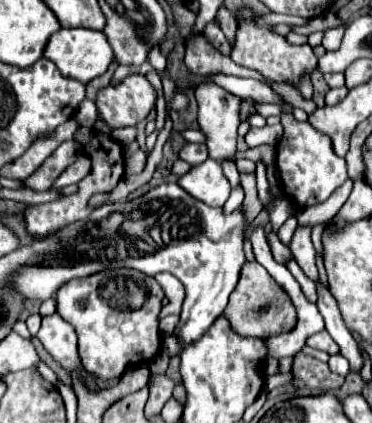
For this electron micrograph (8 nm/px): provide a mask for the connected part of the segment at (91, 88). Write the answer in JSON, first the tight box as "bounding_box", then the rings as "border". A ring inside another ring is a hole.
{"bounding_box":[86,57,118,101],"border":[[[114,57],[114,61],[112,61],[112,65],[110,65],[109,69],[103,75],[93,79],[86,85],[87,99],[95,101],[98,91],[110,83],[116,67],[118,67],[118,61],[116,61],[116,57]]]}

